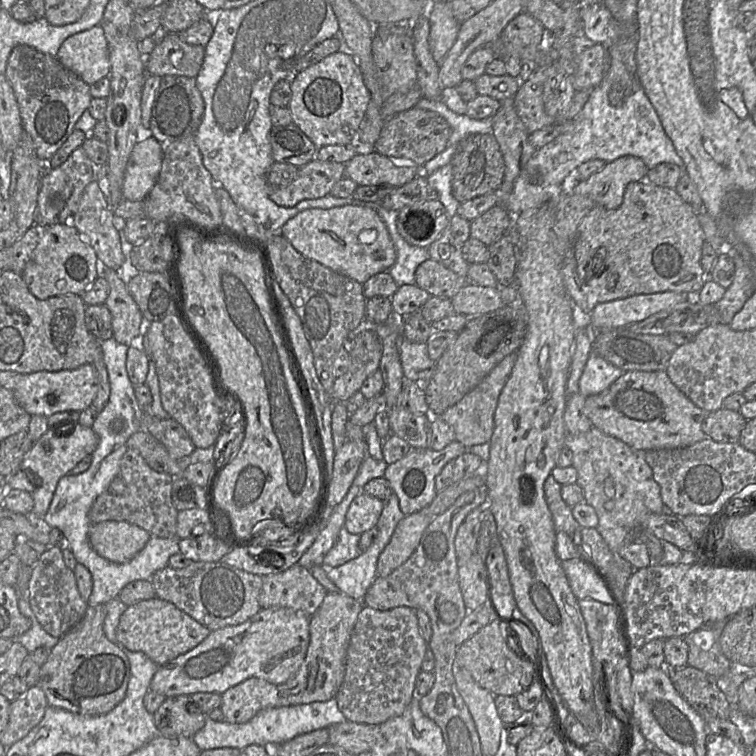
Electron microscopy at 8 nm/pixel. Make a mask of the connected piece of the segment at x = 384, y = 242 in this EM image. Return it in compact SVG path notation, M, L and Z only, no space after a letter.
M343 205L330 209L306 209L290 218L280 233L304 256L363 284L373 275L388 272L396 261L396 249L384 221L373 209Z

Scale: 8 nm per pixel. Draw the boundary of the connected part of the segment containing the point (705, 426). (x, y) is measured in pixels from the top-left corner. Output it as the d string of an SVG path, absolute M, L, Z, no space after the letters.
M721 408L708 413L702 423L702 430L716 442L738 443L746 422L739 411Z

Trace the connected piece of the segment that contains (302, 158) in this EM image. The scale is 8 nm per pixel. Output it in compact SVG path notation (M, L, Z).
M295 124L273 126L270 132L274 161L302 167L315 159L317 147Z

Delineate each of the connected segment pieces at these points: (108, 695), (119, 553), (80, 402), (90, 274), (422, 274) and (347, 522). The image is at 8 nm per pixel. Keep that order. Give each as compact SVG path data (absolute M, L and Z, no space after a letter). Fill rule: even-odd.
M104 604L88 606L82 620L59 638L45 663L40 666L38 685L44 691L49 706L79 715L102 715L111 711L125 698L130 680L130 663L127 656L106 637L103 630L105 617Z
M104 521L92 524L88 537L101 557L114 563L126 563L145 547L151 535L128 522Z
M84 364L74 370L24 374L16 384L13 394L18 404L28 414L48 418L57 412L85 410L92 405L98 389L99 376L95 367L92 364Z
M71 223L45 226L46 230L21 273L29 291L39 300L79 294L86 291L100 275L100 262L88 241Z
M433 259L422 262L415 272L416 285L431 296L452 299L469 281Z
M361 492L351 502L344 520L344 527L351 533L361 535L376 526L384 502Z

